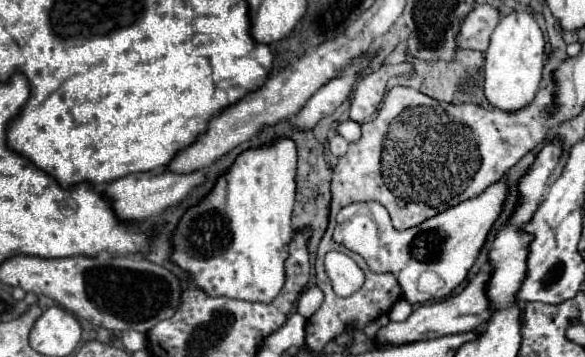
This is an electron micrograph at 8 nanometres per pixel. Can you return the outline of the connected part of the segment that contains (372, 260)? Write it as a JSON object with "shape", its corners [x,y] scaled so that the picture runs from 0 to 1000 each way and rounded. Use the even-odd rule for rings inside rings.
{"shape":[[[850,510],[846,521],[836,521],[826,543],[819,543],[819,555],[788,566],[785,577],[774,577],[771,588],[761,588],[744,611],[733,611],[730,622],[720,622],[716,633],[696,639],[689,650],[672,639],[662,588],[655,588],[648,566],[614,566],[590,577],[576,599],[569,672],[576,683],[586,683],[593,700],[617,711],[629,745],[634,745],[634,756],[644,762],[650,745],[651,762],[672,762],[685,801],[689,835],[699,852],[750,840],[795,784],[802,751],[815,728],[822,689],[832,672],[843,622],[856,599],[863,555],[867,521],[860,510]],[[745,793],[757,798],[747,812],[738,810],[737,801]]]}

